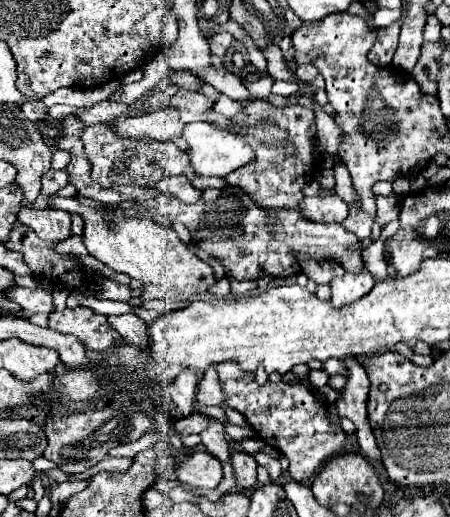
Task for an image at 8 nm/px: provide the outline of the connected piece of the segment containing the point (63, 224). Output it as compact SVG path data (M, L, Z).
M22 208L18 220L32 228L40 240L60 242L72 236L70 232L70 214L64 210L36 210L36 208Z

